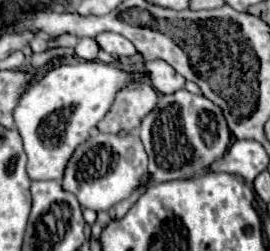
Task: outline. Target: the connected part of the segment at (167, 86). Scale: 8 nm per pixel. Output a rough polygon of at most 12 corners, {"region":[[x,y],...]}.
{"region":[[166,61],[144,63],[152,87],[170,95],[184,89],[186,79]]}

